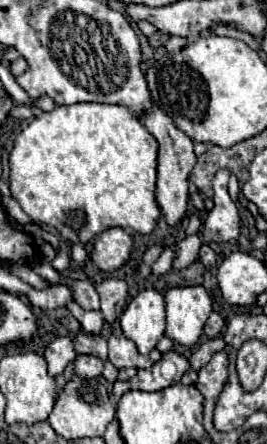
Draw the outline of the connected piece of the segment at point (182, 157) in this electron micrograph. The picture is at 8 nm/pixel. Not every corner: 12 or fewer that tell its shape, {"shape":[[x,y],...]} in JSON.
{"shape":[[153,106],[141,116],[159,142],[157,202],[175,226],[187,210],[193,140]]}

